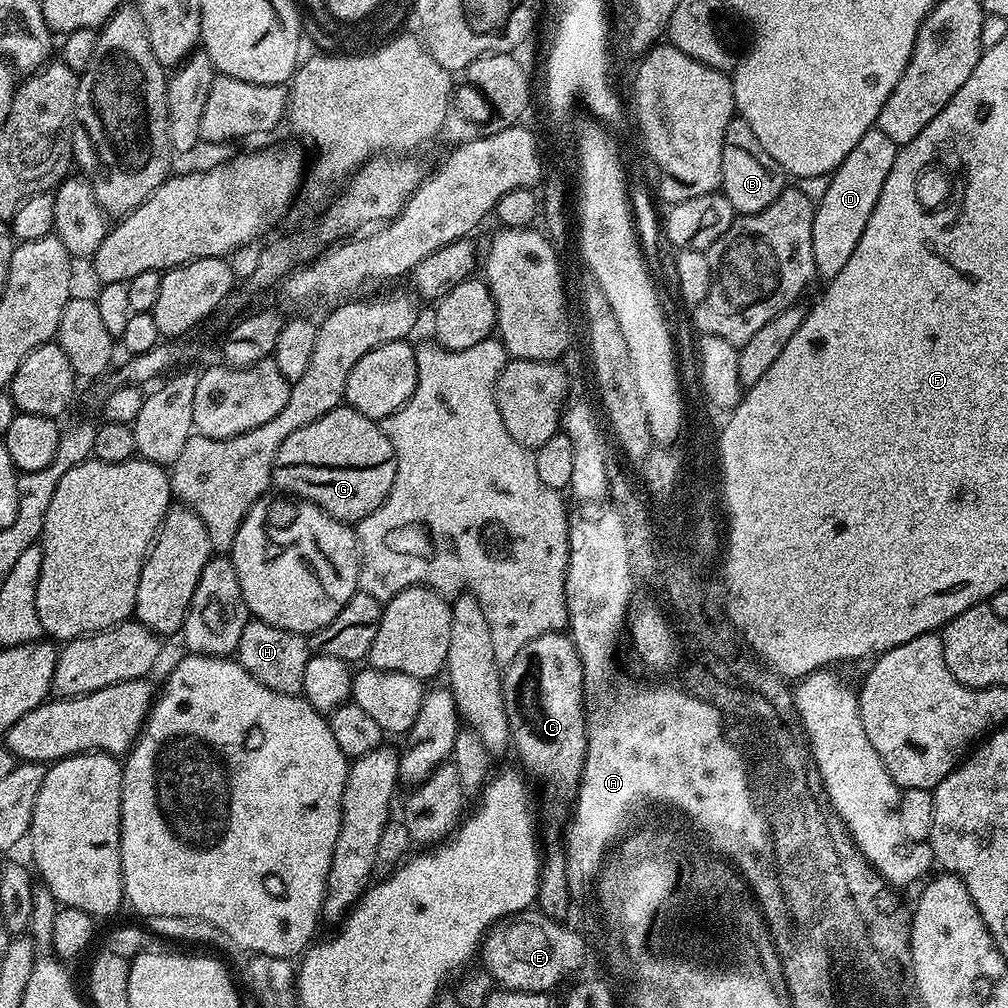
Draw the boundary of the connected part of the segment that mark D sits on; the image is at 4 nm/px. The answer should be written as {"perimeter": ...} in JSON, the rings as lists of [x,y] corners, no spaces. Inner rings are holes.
{"perimeter":[[[874,127],[858,138],[854,150],[850,150],[836,171],[831,173],[826,192],[814,204],[812,245],[816,271],[821,277],[836,276],[838,270],[846,266],[850,254],[854,254],[854,246],[858,246],[858,238],[862,238],[862,230],[866,230],[870,214],[874,214],[878,194],[882,194],[882,182],[886,182],[886,174],[890,174],[890,166],[894,166],[897,151],[898,145],[890,142],[880,128]]]}

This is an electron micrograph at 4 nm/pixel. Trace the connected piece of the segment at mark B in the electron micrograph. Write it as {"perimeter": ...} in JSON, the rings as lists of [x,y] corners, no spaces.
{"perimeter":[[[733,118],[724,131],[724,149],[722,150],[722,174],[720,175],[720,188],[730,206],[738,214],[749,216],[755,212],[766,210],[774,198],[783,192],[786,187],[786,173],[766,149],[762,142],[754,138],[754,130],[746,126],[746,122]]]}

